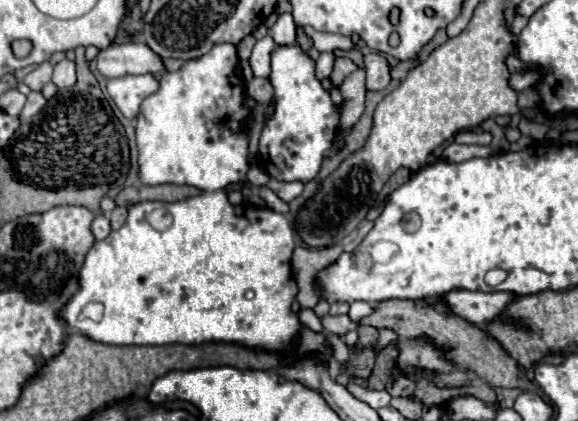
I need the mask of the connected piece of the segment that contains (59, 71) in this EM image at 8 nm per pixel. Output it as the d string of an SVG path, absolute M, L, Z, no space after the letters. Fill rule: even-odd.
M64 58L62 62L58 62L54 66L54 76L52 76L52 82L64 90L64 88L70 88L74 86L74 80L76 80L76 64L68 58Z

